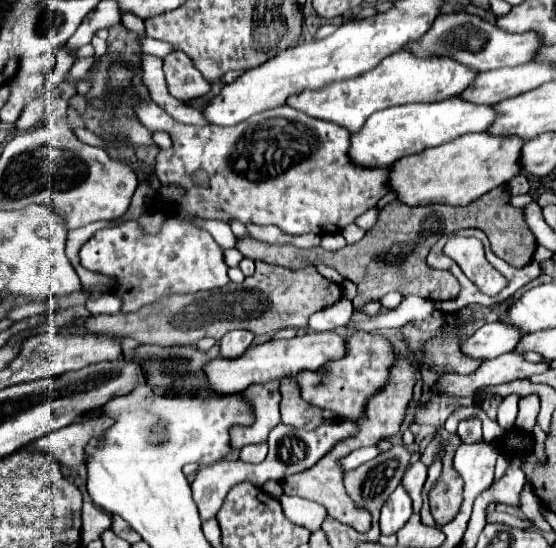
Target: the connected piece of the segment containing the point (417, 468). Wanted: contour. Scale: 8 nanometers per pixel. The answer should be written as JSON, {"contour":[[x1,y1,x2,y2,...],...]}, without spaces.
{"contour":[[422,461,412,463,412,465,406,469,404,479,402,479,404,489,408,489,408,493,412,495,412,503,414,503,414,511,416,511,416,513,418,513,420,507,422,507,420,491,422,491,424,481,426,481,426,465,424,465]]}

